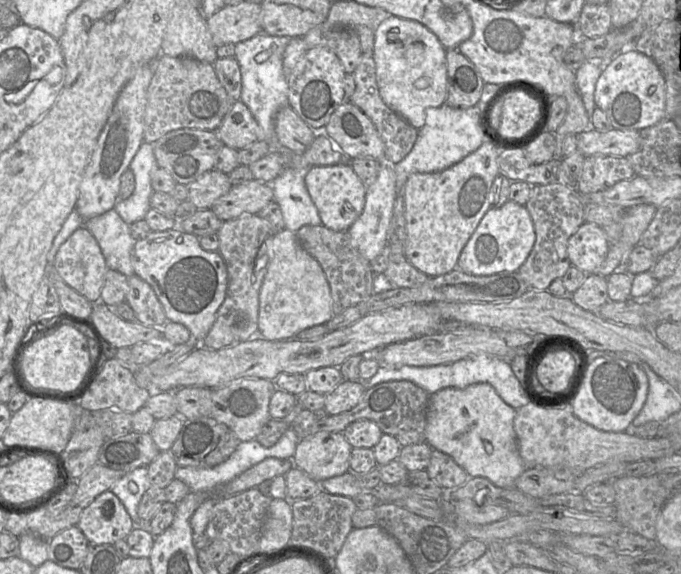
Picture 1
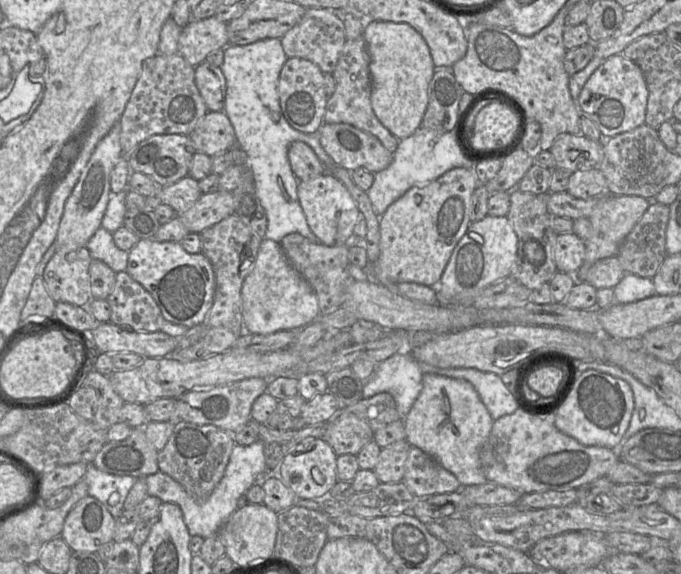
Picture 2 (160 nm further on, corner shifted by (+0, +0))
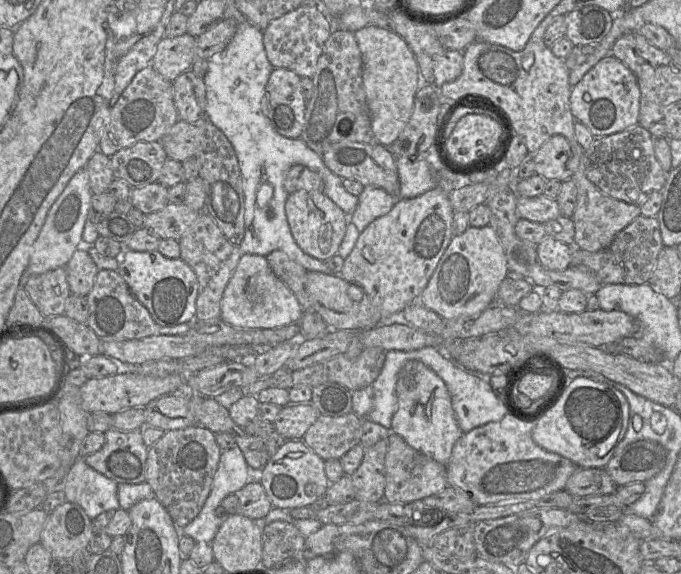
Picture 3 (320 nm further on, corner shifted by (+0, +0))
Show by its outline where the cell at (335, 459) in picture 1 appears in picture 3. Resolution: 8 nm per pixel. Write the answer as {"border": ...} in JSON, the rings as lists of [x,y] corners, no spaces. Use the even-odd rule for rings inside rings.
{"border":[[[286,440],[262,470],[260,483],[275,508],[301,508],[312,505],[325,495],[330,482],[325,473],[325,460],[305,442]]]}

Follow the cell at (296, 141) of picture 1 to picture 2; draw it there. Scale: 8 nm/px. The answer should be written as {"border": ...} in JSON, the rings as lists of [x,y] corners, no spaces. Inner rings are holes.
{"border":[[[292,142],[287,155],[291,170],[299,181],[310,180],[327,172],[313,149],[304,142]]]}

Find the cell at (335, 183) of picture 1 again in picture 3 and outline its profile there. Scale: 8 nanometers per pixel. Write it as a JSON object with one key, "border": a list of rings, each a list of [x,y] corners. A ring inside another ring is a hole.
{"border":[[[300,190],[289,194],[285,203],[285,214],[291,234],[304,253],[322,261],[337,254],[350,218],[323,190]]]}

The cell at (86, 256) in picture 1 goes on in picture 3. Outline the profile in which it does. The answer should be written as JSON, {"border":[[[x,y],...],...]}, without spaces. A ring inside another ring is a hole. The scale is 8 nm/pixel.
{"border":[[[65,267],[30,276],[24,288],[45,317],[64,314],[66,300],[71,295]]]}

